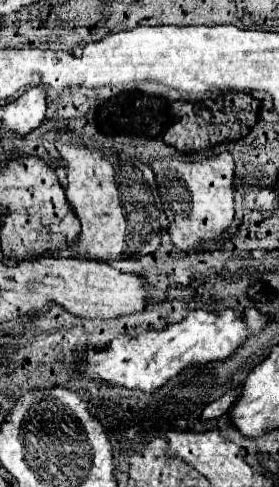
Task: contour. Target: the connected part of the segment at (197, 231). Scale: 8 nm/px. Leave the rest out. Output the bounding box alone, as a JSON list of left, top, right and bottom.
[152,152,234,252]

